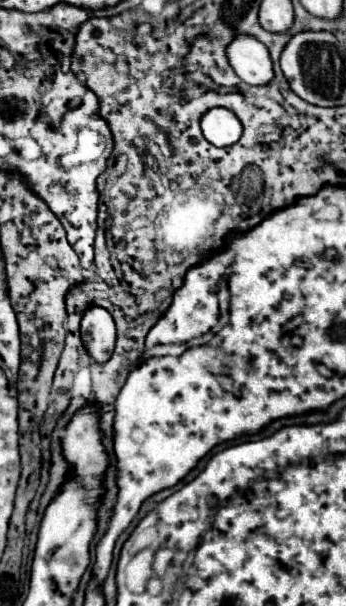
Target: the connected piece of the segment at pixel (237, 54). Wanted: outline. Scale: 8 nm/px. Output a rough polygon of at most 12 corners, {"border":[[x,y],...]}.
{"border":[[249,34],[225,46],[231,68],[259,86],[273,78],[269,50]]}

